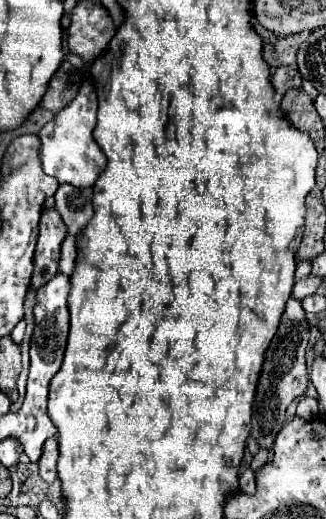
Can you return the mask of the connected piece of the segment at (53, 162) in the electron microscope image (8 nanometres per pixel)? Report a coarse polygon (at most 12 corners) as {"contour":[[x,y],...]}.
{"contour":[[91,81],[37,133],[59,185],[93,187],[105,155],[91,135]]}

